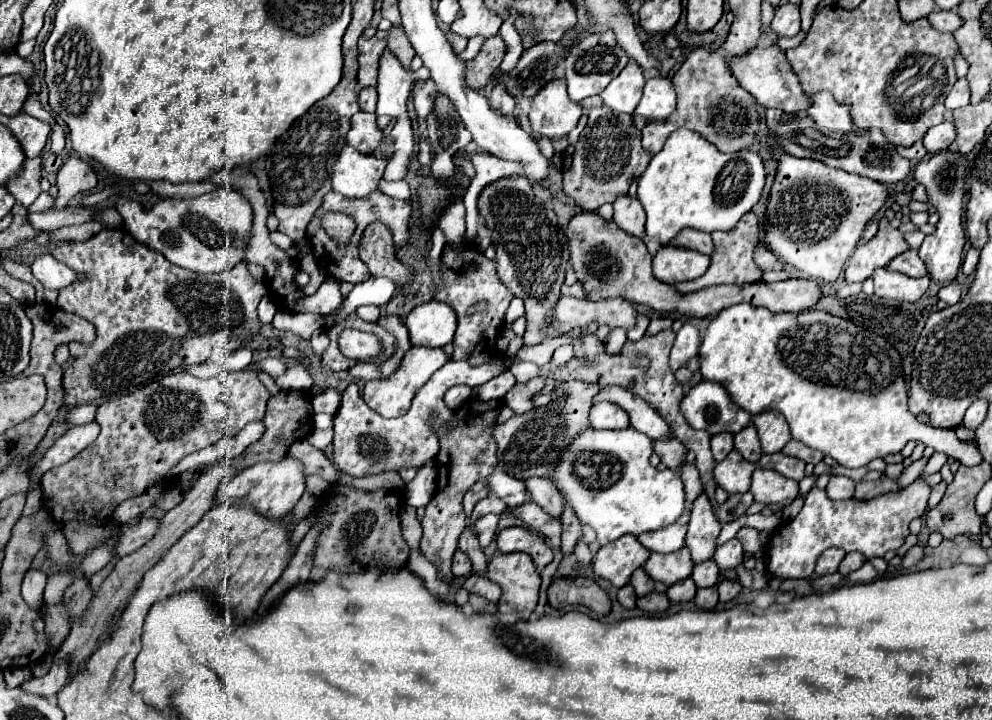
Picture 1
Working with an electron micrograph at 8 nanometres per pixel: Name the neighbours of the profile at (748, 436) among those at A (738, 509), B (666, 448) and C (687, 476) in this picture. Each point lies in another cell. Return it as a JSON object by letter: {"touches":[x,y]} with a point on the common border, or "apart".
{"A":"apart","B":"apart","C":"apart"}

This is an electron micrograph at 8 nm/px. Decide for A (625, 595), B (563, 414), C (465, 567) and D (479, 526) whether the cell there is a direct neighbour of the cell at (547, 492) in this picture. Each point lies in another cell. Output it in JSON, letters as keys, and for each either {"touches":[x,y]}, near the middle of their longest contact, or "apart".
{"A":"apart","B":{"touches":[534,475]},"C":"apart","D":"apart"}

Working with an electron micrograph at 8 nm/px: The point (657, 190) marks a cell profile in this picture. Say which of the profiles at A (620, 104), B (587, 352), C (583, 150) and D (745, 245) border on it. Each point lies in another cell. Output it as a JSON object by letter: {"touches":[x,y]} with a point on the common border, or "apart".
{"A":"apart","B":"apart","C":{"touches":[646,167]},"D":{"touches":[733,226]}}

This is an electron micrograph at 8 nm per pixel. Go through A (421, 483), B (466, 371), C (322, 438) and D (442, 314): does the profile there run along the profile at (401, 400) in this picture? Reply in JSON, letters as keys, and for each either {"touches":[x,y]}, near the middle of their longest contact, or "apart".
{"A":"apart","B":{"touches":[411,402]},"C":"apart","D":{"touches":[427,346]}}

